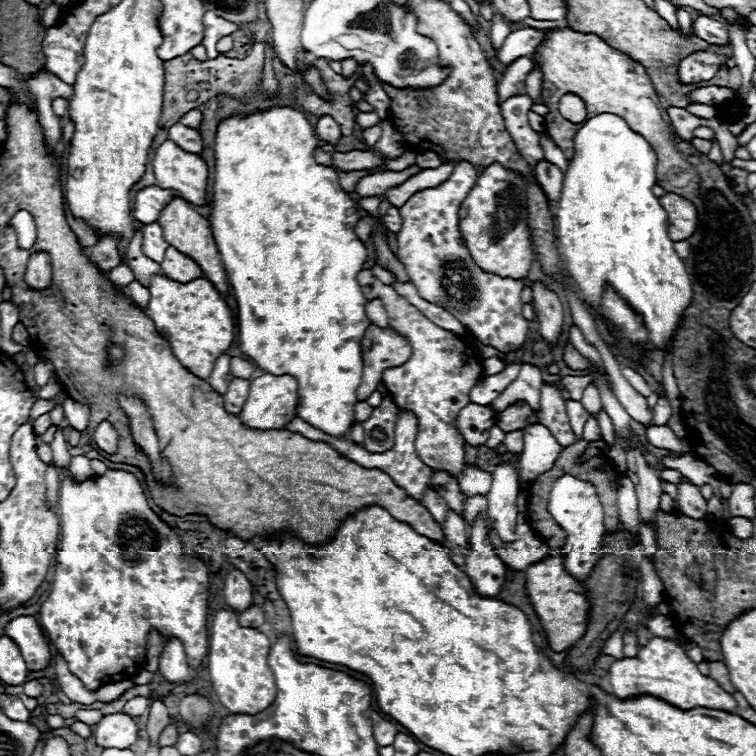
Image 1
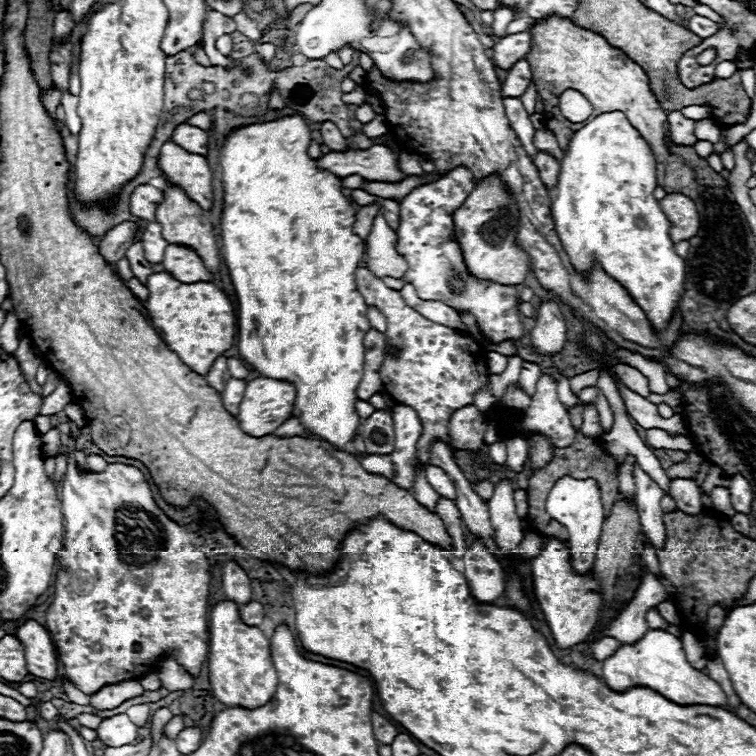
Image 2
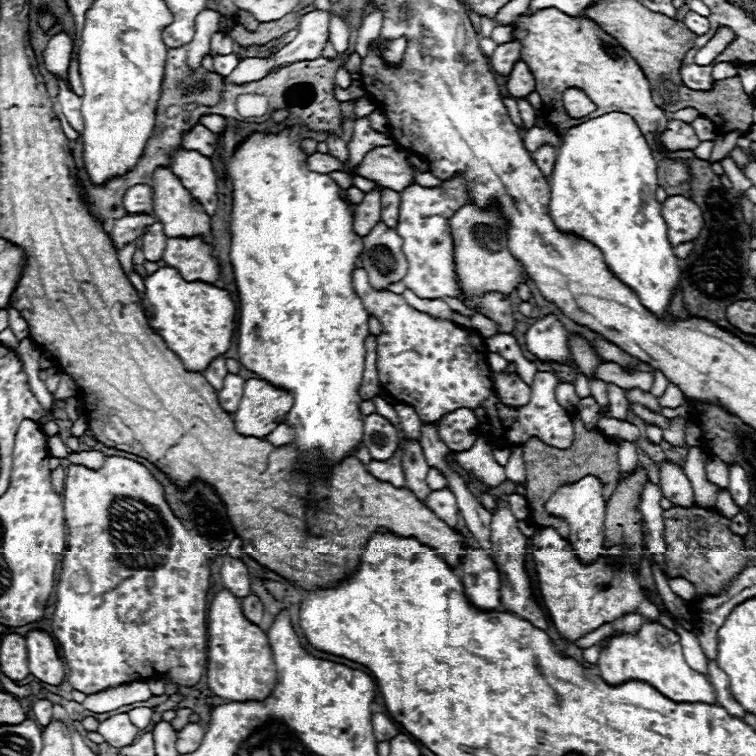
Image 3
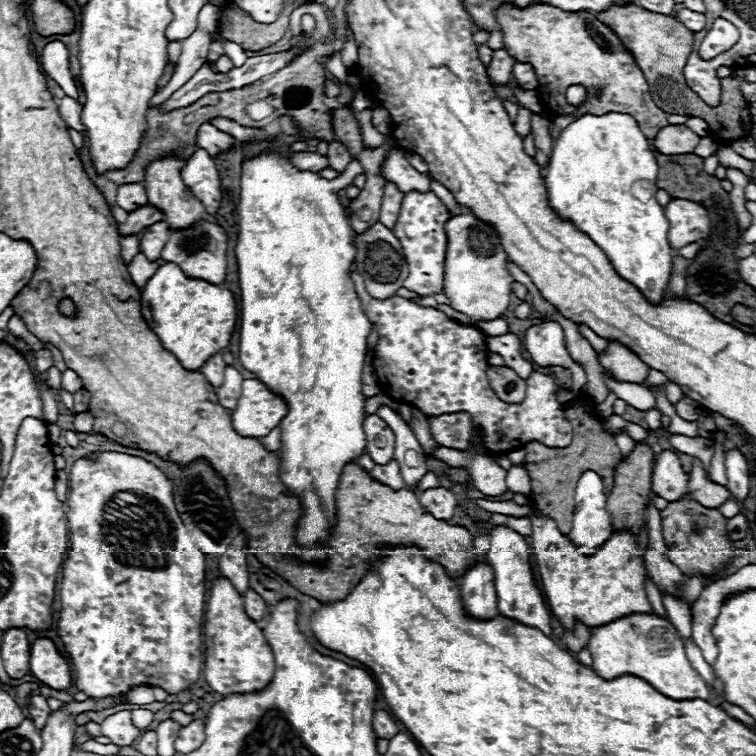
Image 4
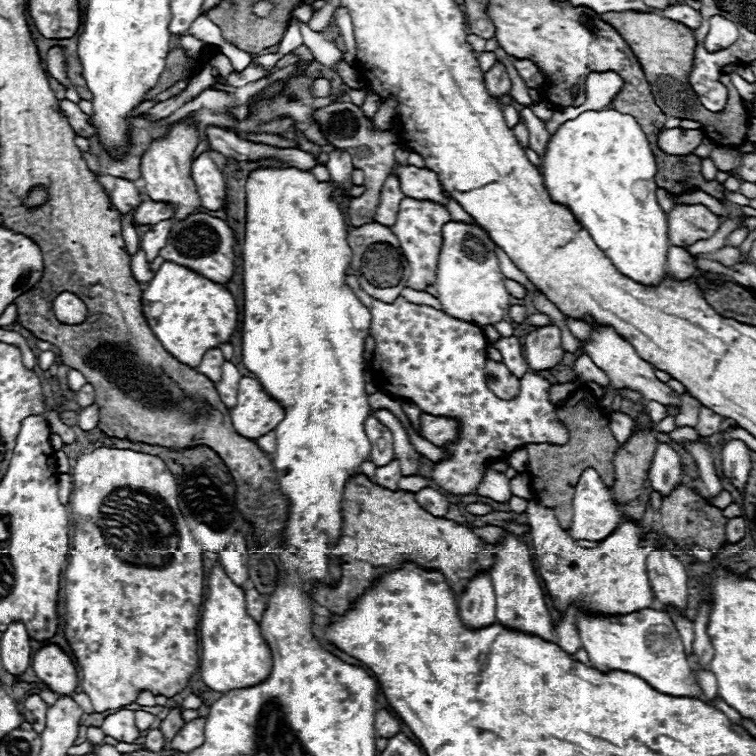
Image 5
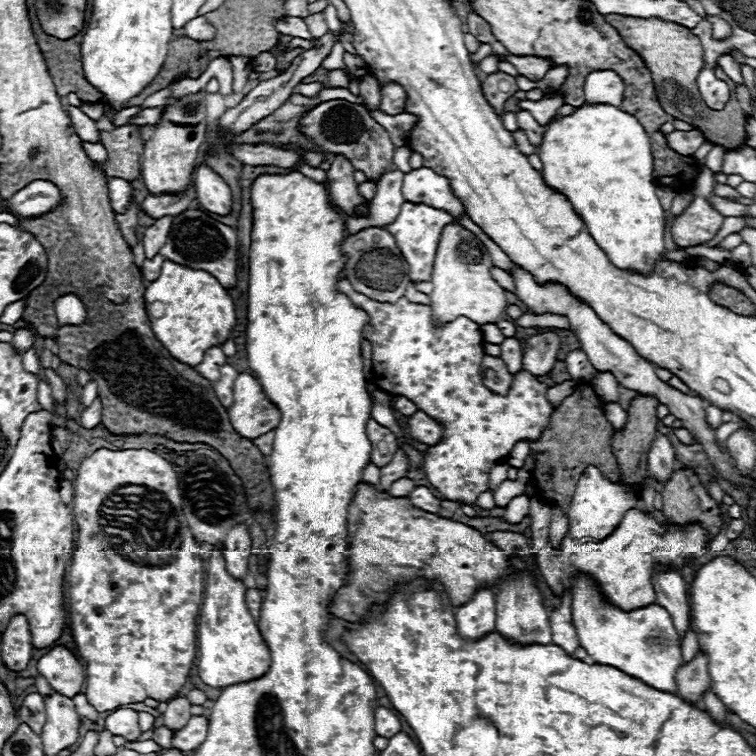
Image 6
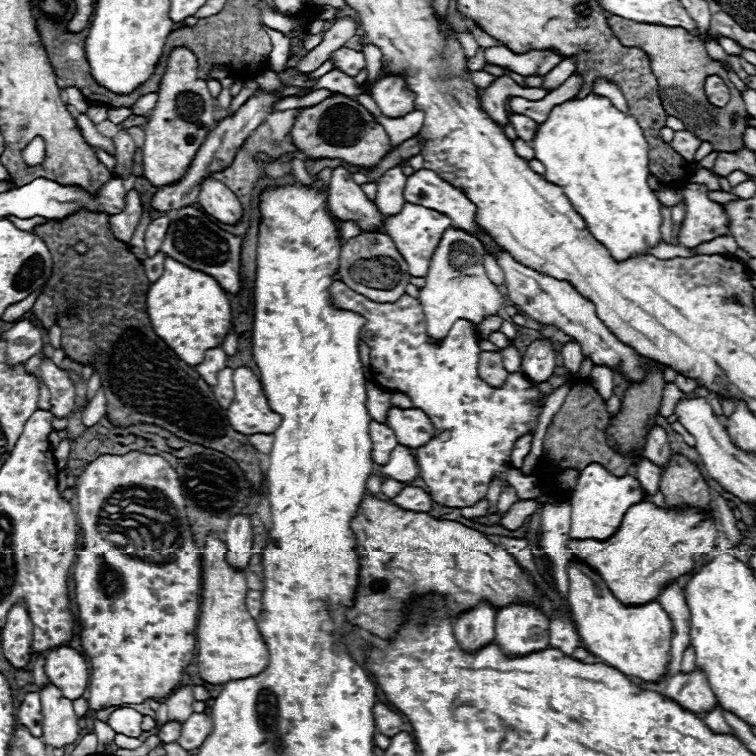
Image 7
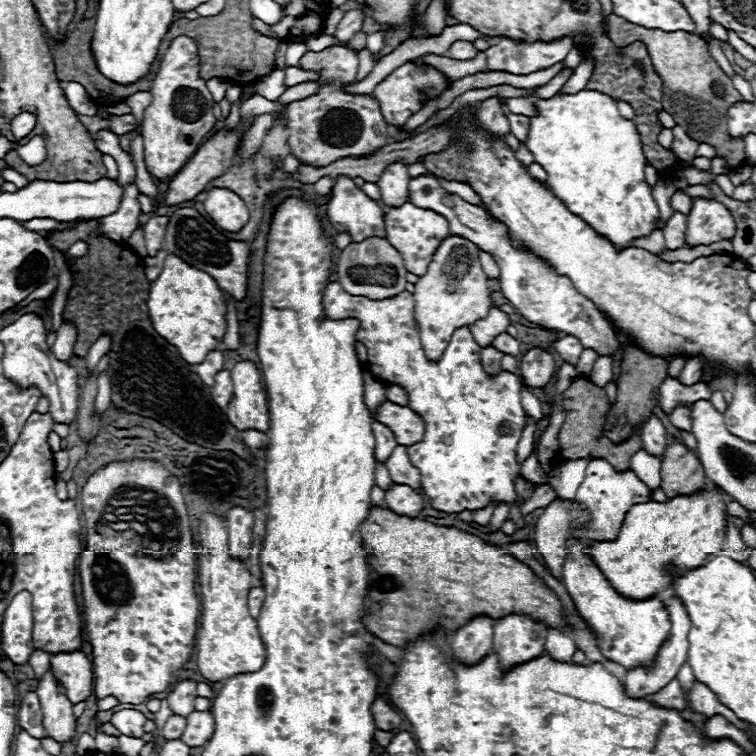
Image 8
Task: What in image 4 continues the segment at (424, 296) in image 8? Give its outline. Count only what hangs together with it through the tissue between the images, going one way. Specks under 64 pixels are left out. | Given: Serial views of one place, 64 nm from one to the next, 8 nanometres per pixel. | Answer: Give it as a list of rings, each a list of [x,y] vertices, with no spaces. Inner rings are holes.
[[[462,212],[460,216],[450,218],[444,224],[448,246],[446,246],[446,258],[444,258],[444,290],[442,294],[450,298],[450,306],[466,314],[472,322],[480,320],[496,320],[500,318],[508,304],[510,304],[510,284],[514,282],[508,270],[504,268],[504,262],[508,260],[506,252],[502,250],[498,236],[494,230],[478,220],[472,212]]]

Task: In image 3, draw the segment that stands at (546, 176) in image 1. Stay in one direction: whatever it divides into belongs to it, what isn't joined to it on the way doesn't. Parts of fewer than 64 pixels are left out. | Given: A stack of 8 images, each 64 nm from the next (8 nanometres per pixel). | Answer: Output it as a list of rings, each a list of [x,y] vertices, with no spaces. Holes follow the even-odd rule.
[[[542,144],[542,146],[532,154],[534,162],[538,164],[538,168],[542,170],[544,176],[550,176],[552,168],[554,168],[554,156],[556,156],[556,148],[550,146],[550,144]]]

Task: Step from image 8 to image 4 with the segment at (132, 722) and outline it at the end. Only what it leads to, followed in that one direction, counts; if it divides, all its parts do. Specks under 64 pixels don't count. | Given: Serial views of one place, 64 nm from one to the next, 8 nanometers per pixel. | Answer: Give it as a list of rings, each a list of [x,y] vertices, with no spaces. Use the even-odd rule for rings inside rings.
[[[128,710],[108,716],[100,724],[100,728],[102,728],[102,734],[110,738],[112,744],[118,744],[118,746],[130,746],[140,736],[140,730],[132,724],[132,714]]]

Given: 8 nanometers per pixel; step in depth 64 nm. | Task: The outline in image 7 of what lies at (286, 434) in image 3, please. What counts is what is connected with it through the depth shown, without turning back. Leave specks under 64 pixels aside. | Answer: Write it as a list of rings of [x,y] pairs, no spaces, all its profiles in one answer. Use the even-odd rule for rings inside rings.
[[[250,434],[250,436],[248,436],[248,442],[250,442],[256,450],[260,450],[260,452],[264,452],[264,454],[270,452],[272,440],[274,440],[272,434]]]

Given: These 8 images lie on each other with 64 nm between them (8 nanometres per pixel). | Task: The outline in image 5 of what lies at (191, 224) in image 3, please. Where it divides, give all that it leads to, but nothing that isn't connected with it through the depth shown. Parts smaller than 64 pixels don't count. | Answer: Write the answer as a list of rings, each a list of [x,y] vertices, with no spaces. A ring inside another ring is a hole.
[[[190,120],[186,122],[176,122],[166,136],[154,140],[150,148],[146,150],[142,158],[142,182],[144,182],[144,192],[152,200],[162,200],[178,206],[178,212],[174,214],[176,220],[186,218],[200,206],[200,198],[194,188],[194,180],[190,176],[190,168],[194,162],[194,150],[200,142],[200,132],[198,126],[192,124]]]

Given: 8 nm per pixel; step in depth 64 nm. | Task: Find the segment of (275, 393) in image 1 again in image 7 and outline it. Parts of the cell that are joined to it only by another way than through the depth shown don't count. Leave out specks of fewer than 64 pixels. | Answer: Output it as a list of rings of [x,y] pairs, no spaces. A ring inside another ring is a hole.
[[[248,366],[234,370],[234,400],[226,408],[230,426],[236,432],[274,432],[280,424],[280,416],[268,406],[260,378]]]

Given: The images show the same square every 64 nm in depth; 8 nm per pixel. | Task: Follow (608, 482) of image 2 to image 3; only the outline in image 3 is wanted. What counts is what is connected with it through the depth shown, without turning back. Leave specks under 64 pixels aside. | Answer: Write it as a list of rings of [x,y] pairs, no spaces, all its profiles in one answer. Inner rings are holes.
[[[572,412],[572,424],[574,424],[574,442],[570,448],[566,450],[558,450],[552,446],[546,446],[540,440],[530,438],[524,444],[524,464],[526,464],[526,500],[530,506],[530,520],[540,524],[540,526],[552,526],[556,528],[556,532],[562,538],[568,538],[570,528],[568,522],[564,518],[556,518],[552,514],[546,512],[544,504],[550,500],[550,496],[564,484],[572,484],[576,480],[580,480],[582,476],[594,474],[600,478],[602,488],[604,488],[604,500],[608,502],[610,496],[614,494],[614,488],[618,486],[618,476],[620,476],[620,468],[618,468],[618,448],[612,440],[608,440],[600,430],[588,430],[586,424],[580,420],[578,412]]]

